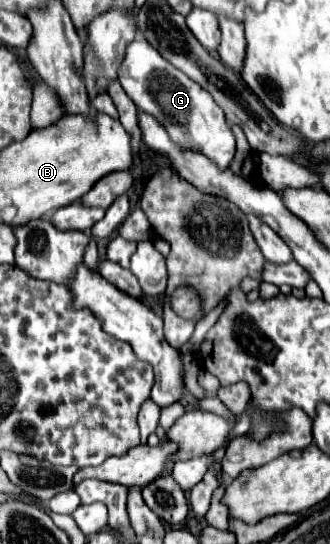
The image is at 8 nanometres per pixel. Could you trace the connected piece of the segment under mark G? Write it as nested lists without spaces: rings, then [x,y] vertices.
[[[135,39],[127,45],[125,57],[117,69],[117,77],[133,103],[141,111],[159,119],[177,145],[207,155],[221,169],[229,167],[229,161],[235,155],[235,137],[221,107],[201,85],[165,61],[165,57],[161,57],[161,53],[157,53],[157,49],[153,49],[145,39]]]

